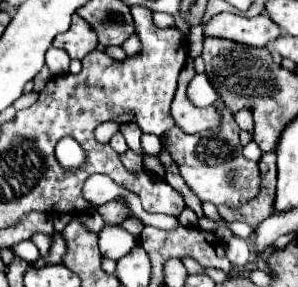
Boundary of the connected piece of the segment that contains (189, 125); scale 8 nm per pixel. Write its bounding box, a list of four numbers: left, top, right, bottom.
[171,58,221,134]

